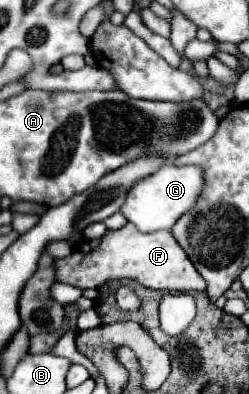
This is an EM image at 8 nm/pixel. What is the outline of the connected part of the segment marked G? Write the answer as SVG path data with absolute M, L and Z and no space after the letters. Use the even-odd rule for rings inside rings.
M172 163L162 165L152 175L140 179L128 189L126 203L120 207L120 213L134 223L142 233L152 233L160 229L170 229L182 213L194 207L200 191L202 191L202 169L188 165L188 167L174 167Z

